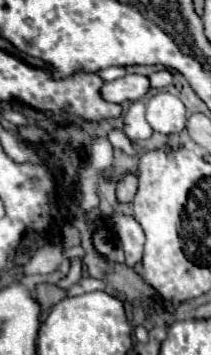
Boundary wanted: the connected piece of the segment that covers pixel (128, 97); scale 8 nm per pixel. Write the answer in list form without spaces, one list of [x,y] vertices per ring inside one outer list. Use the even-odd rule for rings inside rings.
[[[125,75],[115,81],[105,81],[101,87],[101,97],[109,103],[137,101],[149,91],[149,81],[143,75]]]

